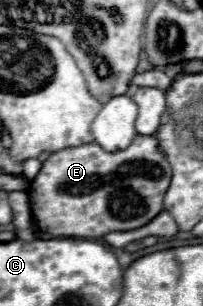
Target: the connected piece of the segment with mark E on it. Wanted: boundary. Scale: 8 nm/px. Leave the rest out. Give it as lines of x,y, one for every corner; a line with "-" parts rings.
137,135
127,149
115,153
103,151
97,143
51,153
29,187
29,203
37,225
45,235
103,239
107,233
129,231
149,223
163,209
163,195
169,181
171,167
165,153
157,145
157,139
153,135

